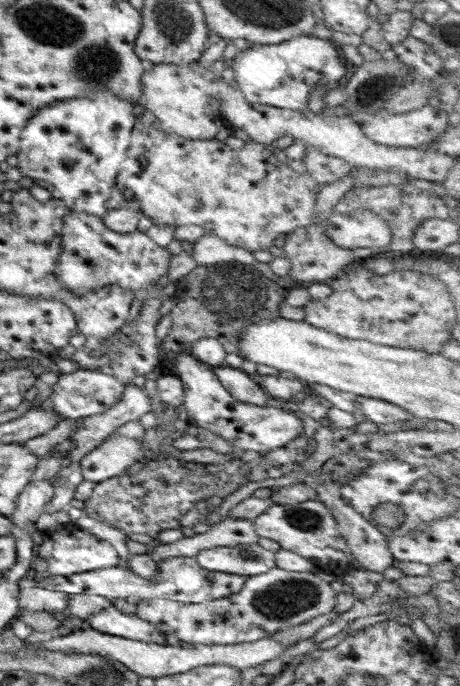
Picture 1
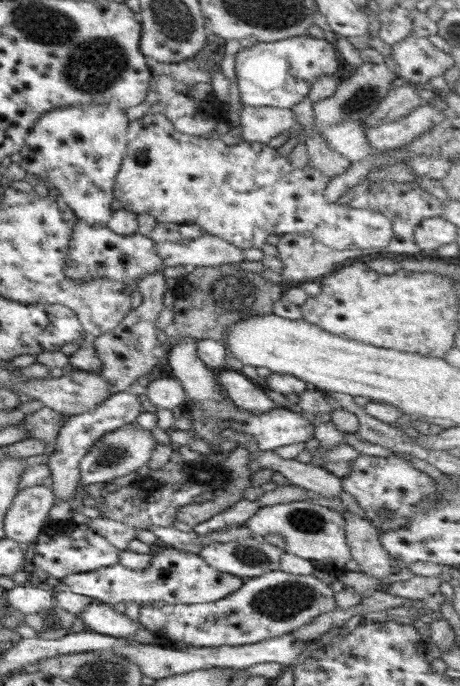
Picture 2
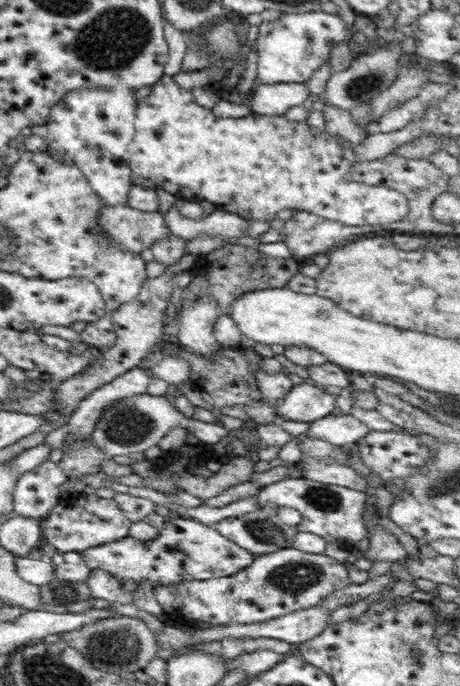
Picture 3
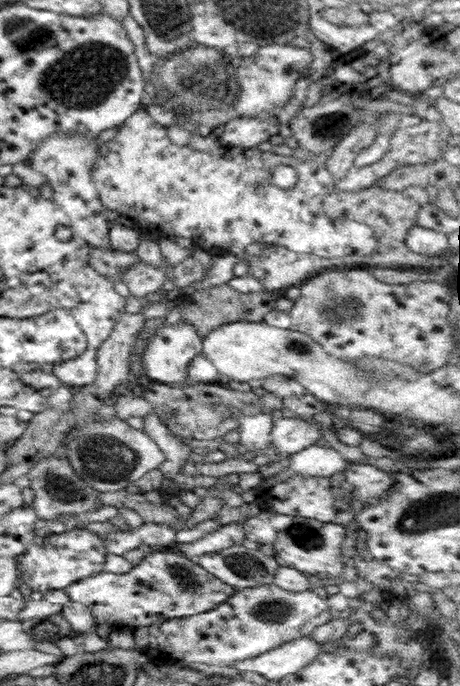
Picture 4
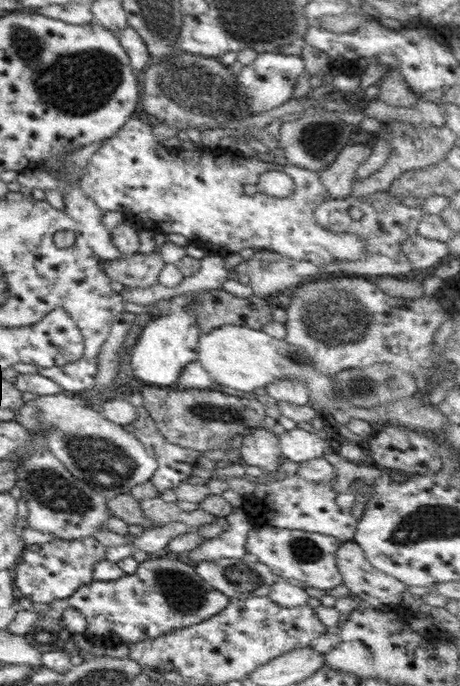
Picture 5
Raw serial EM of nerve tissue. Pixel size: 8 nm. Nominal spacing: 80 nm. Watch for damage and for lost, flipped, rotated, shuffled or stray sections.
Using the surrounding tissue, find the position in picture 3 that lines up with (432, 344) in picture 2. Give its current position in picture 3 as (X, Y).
(447, 321)

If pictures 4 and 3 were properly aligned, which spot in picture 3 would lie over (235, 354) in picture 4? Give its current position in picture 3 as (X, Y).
(258, 319)

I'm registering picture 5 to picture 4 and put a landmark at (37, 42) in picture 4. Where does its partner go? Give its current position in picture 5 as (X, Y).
(38, 47)

